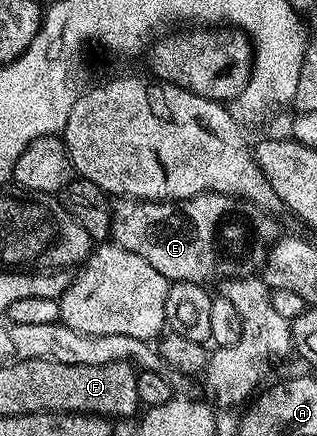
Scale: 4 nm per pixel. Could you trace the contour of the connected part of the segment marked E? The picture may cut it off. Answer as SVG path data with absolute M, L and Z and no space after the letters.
M197 194L181 202L118 198L110 211L110 238L113 245L148 260L171 283L210 284L214 277L255 277L280 237L278 222L275 215L230 194Z

